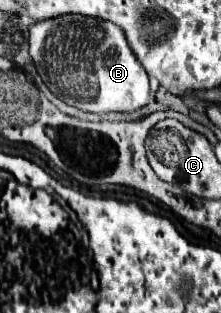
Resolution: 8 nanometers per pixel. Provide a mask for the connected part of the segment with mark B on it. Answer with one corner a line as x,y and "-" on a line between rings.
58,16
56,20
38,20
30,26
30,56
36,64
38,74
46,82
46,86
66,104
76,106
86,112
132,112
148,104
150,84
148,74
142,64
136,60
124,32
120,26
92,18
92,16

